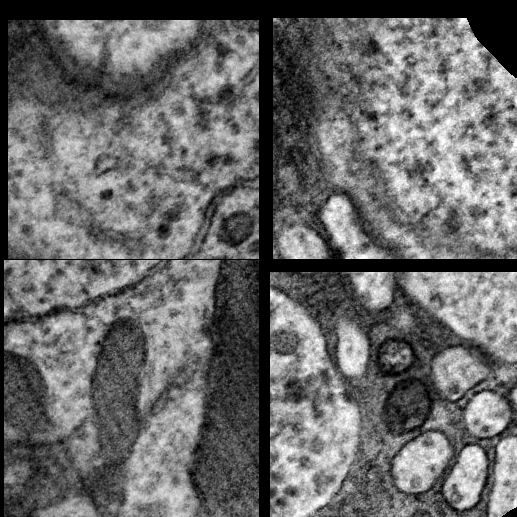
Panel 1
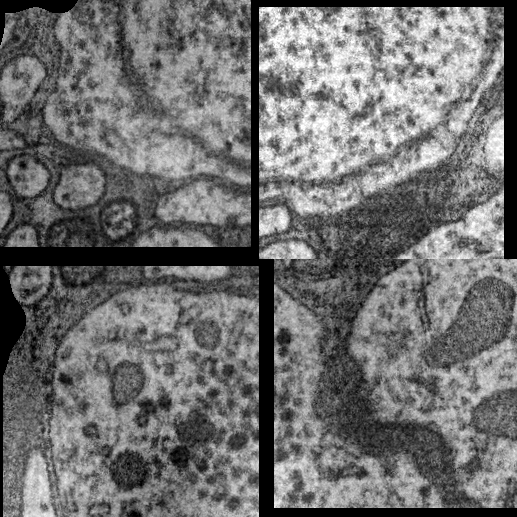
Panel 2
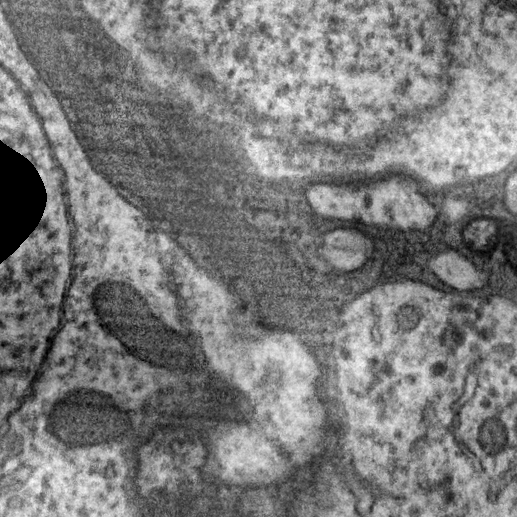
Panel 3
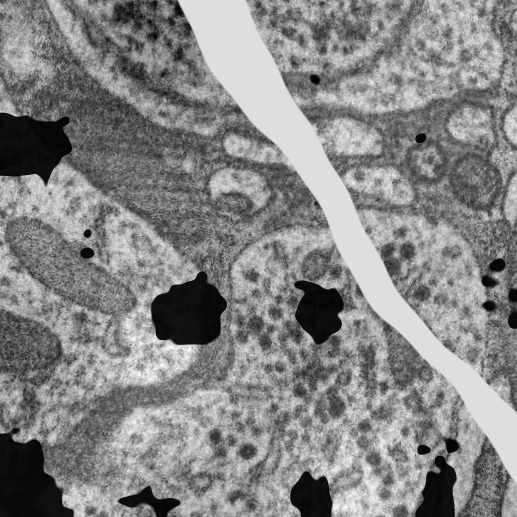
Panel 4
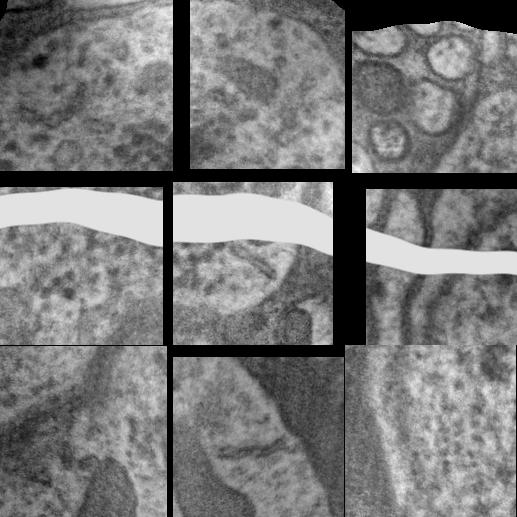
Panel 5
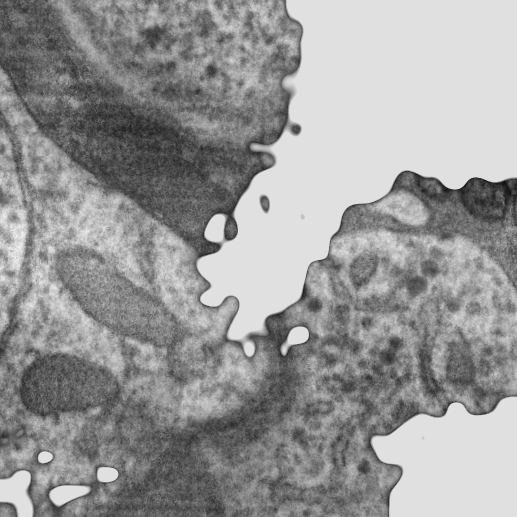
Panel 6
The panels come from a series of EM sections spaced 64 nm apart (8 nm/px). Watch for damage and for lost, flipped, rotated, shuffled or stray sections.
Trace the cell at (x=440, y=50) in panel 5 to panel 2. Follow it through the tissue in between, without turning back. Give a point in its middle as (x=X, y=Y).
(x=28, y=178)

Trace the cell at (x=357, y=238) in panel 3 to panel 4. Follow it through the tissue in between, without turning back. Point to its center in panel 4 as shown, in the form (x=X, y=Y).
(x=239, y=193)

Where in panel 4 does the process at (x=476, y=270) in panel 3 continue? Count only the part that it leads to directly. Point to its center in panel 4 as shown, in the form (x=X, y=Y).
(x=386, y=182)

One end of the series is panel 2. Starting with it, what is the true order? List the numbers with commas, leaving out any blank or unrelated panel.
2, 5, 4, 6, 1, 3

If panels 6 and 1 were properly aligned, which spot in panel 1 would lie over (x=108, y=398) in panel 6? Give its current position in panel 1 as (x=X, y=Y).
(x=28, y=439)

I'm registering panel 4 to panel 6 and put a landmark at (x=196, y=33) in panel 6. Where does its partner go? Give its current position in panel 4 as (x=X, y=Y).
(x=167, y=17)

